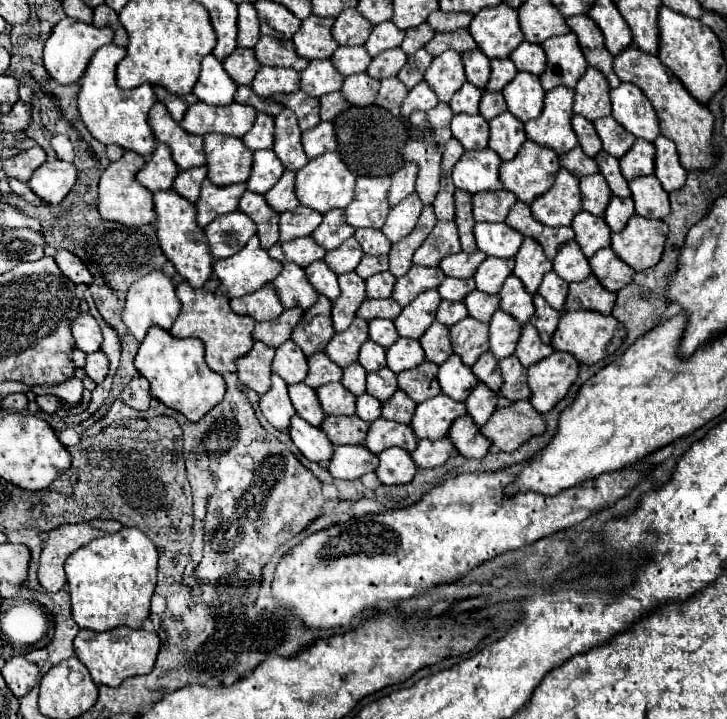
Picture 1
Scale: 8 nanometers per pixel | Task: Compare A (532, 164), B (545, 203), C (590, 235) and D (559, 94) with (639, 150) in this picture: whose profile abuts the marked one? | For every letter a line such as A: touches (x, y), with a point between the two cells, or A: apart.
A: apart
B: apart
C: apart
D: apart

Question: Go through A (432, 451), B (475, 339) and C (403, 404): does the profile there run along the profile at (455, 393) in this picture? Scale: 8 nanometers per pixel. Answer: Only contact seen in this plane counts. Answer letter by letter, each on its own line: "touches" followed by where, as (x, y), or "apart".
A: apart
B: touches (461, 359)
C: apart

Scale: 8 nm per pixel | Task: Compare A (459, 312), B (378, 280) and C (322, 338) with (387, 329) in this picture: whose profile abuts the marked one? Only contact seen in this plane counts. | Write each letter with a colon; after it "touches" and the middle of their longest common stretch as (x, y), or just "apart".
A: apart
B: apart
C: apart

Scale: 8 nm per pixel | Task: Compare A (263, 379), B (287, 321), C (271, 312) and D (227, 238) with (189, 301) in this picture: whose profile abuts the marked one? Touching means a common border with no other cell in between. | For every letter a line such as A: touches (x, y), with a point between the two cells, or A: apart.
A: touches (242, 355)
B: touches (251, 332)
C: touches (238, 313)
D: apart

